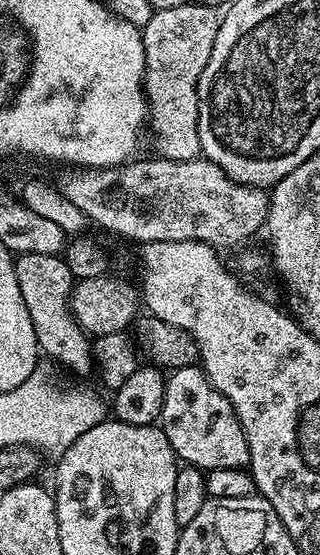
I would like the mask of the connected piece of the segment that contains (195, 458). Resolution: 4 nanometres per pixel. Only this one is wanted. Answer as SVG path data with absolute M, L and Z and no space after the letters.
M200 367L174 368L166 375L159 426L178 461L186 465L202 470L248 465L249 447L239 418L231 402L211 386Z

